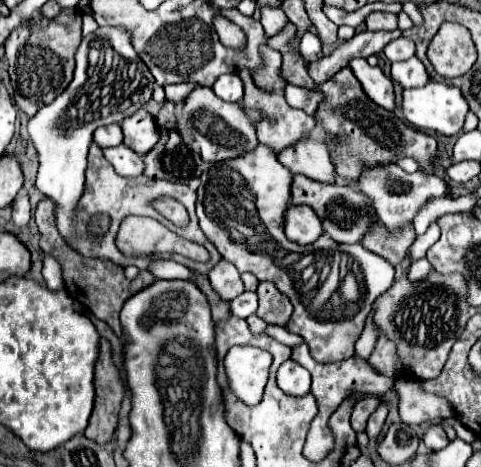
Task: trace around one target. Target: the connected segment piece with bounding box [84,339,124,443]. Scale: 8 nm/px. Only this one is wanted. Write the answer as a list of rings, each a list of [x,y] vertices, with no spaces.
[[[100,339],[98,347],[94,389],[96,389],[94,411],[84,435],[96,443],[108,443],[112,441],[118,423],[120,403],[124,399],[124,385],[118,367],[110,359],[110,343],[106,339]]]

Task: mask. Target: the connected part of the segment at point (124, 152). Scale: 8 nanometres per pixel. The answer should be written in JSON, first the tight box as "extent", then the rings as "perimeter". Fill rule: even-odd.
{"extent":[104,145,144,177],"perimeter":[[[126,145],[104,149],[104,157],[110,161],[114,171],[122,177],[138,177],[144,173],[142,157],[132,149],[128,149]]]}

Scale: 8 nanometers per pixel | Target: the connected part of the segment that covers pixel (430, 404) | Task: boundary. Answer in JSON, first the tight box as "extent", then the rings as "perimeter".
{"extent":[396,377,454,425],"perimeter":[[[398,377],[396,379],[396,391],[398,391],[398,413],[400,419],[408,425],[420,425],[424,421],[432,419],[448,419],[454,417],[454,409],[446,399],[424,393],[420,389],[420,381],[408,379],[408,377]]]}

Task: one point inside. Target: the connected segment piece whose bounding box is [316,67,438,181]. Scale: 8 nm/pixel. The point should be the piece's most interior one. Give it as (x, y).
(375, 136)

